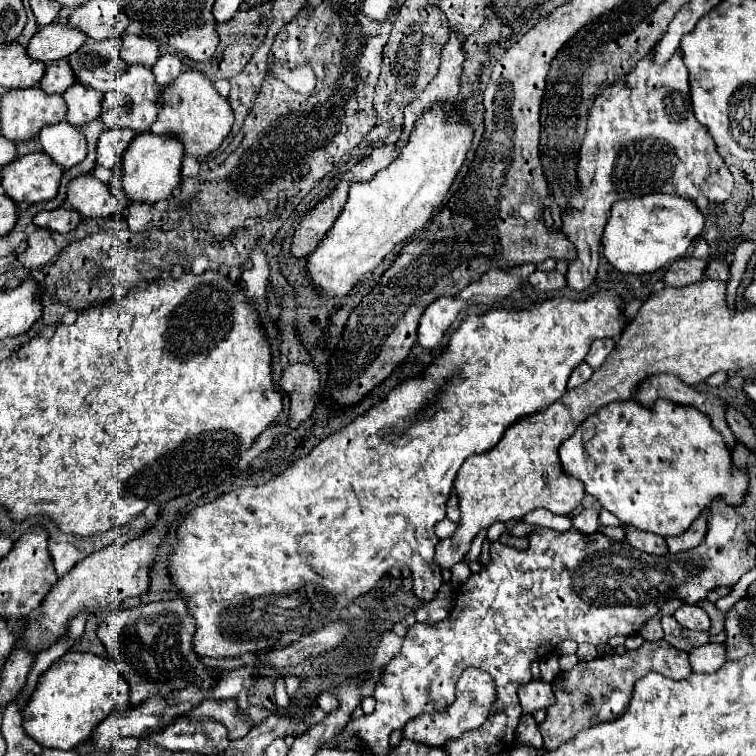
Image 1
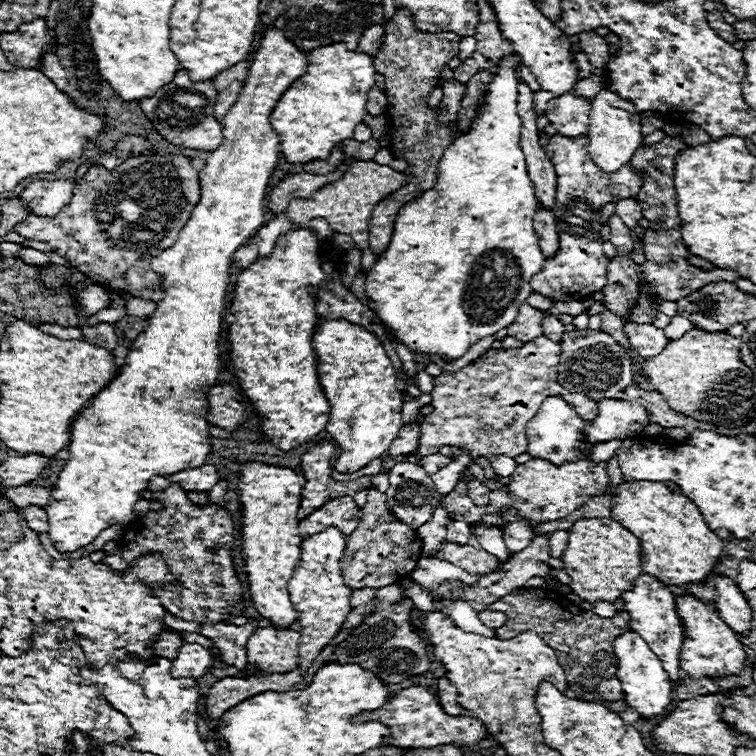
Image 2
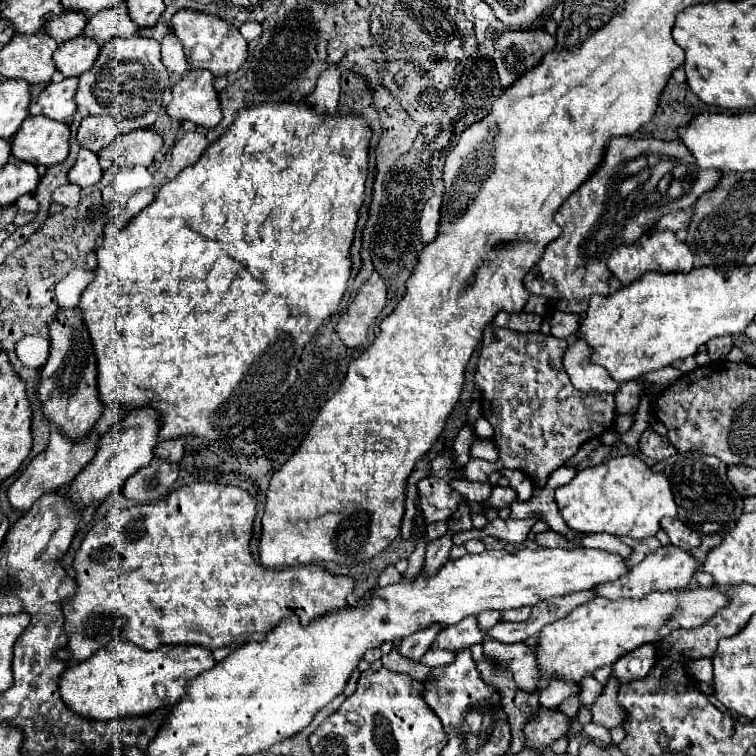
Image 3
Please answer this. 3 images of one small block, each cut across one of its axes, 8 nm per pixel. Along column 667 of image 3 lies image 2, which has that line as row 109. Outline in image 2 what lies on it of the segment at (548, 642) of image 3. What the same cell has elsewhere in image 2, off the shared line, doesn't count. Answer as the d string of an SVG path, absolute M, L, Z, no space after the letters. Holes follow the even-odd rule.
M600 90L592 100L592 112L590 112L590 126L588 126L588 152L590 158L598 168L604 172L616 172L620 166L628 164L634 152L642 144L642 132L640 132L640 114L636 112L634 104L630 100L620 98L618 94L610 90Z

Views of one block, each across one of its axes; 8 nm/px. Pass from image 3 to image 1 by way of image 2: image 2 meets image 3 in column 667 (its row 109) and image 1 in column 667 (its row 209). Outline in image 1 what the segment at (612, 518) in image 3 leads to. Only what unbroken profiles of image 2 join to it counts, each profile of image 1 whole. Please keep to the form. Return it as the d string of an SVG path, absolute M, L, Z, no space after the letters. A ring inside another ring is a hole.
M626 400L626 402L610 402L608 406L602 406L602 410L592 416L588 416L588 420L584 420L576 432L566 440L562 442L560 446L560 460L562 460L562 468L566 474L576 474L584 486L586 486L586 492L592 494L602 508L606 508L608 512L612 512L624 526L636 526L638 530L644 530L644 532L654 532L654 534L660 534L664 538L668 536L678 536L682 534L690 524L692 520L712 502L712 498L716 496L724 496L724 500L728 504L738 504L740 498L744 498L744 492L748 488L748 476L746 476L746 470L732 470L732 456L730 456L730 450L724 446L724 440L720 436L720 432L716 432L712 426L710 426L710 418L706 414L700 414L696 408L692 406L676 406L674 402L656 402L654 408L644 408L640 404L636 404L634 400Z

